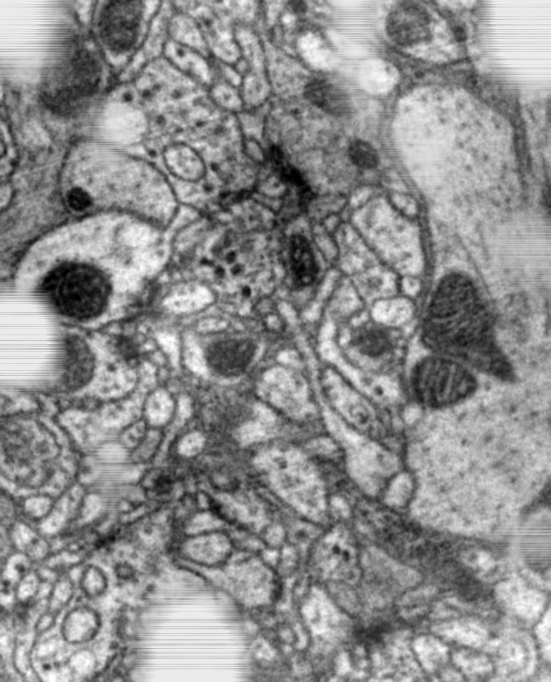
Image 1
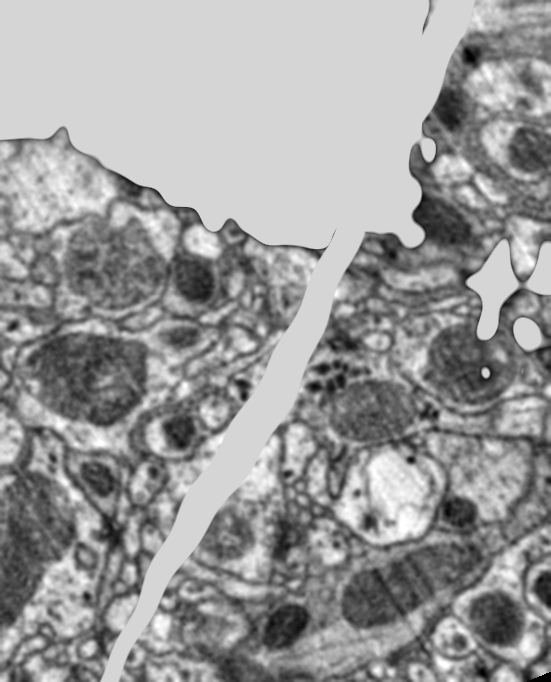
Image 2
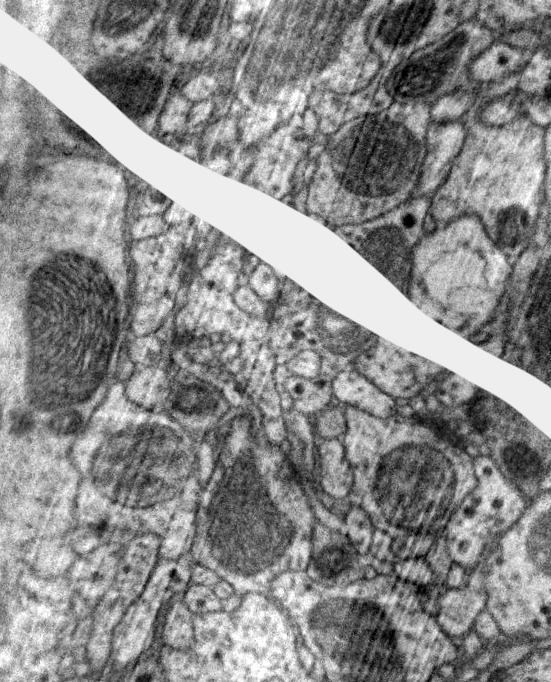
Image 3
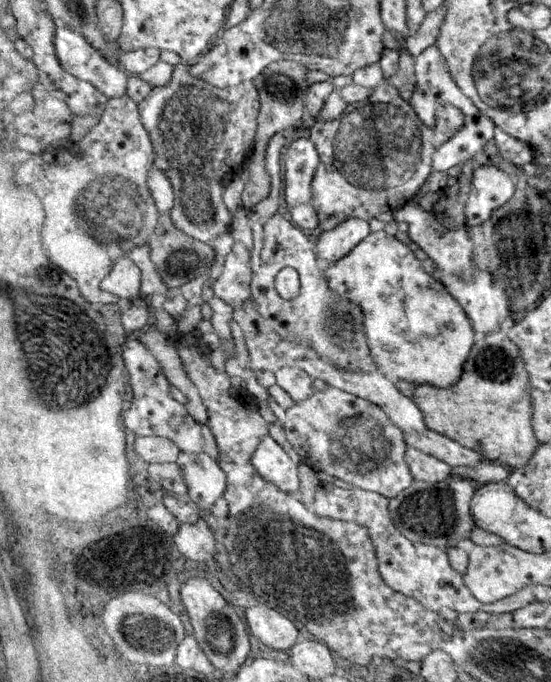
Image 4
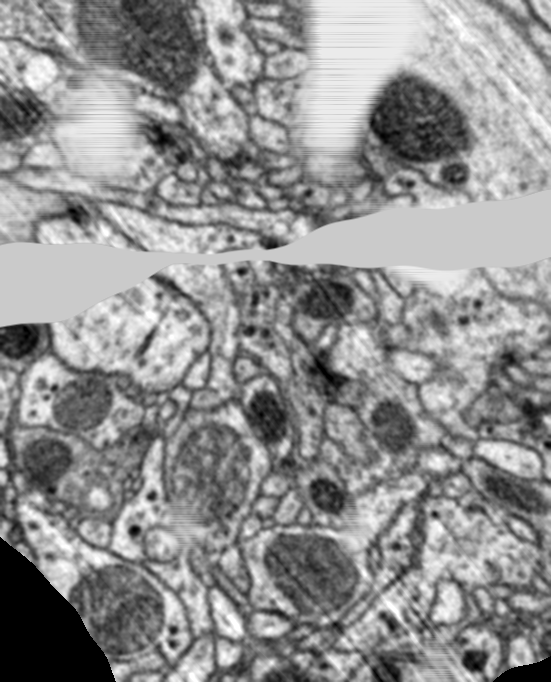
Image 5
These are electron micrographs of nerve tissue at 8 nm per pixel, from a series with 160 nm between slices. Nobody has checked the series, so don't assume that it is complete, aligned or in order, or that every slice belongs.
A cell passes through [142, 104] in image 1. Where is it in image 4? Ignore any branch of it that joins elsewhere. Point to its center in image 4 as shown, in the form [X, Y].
[351, 438]

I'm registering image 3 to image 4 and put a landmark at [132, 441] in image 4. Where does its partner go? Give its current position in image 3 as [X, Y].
[130, 232]

